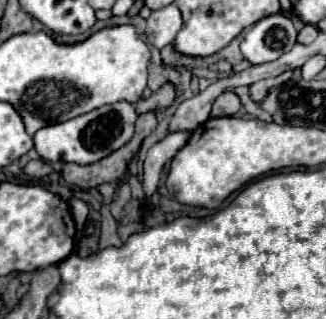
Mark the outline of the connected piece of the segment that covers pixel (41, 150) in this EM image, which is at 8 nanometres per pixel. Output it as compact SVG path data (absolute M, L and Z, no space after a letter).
M116 102L110 106L102 106L98 110L92 110L88 114L76 116L72 120L50 124L40 128L34 134L34 148L40 154L40 158L48 162L76 162L76 164L94 164L112 152L126 146L134 136L134 122L138 114L132 104L128 102Z

